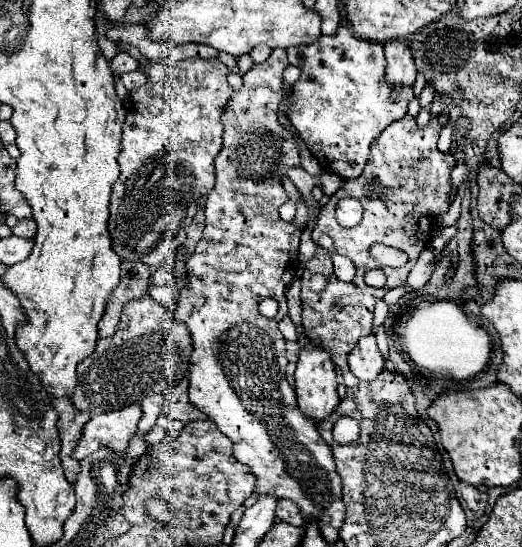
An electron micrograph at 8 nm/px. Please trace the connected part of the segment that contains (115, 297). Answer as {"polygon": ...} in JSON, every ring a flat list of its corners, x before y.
{"polygon":[[122,261,120,283,112,291,106,313,98,323,98,335,112,337,118,329,118,321,120,321,124,303,134,301,134,299,142,299,148,293,148,287,150,287,150,269,146,265,140,265,140,263]]}

